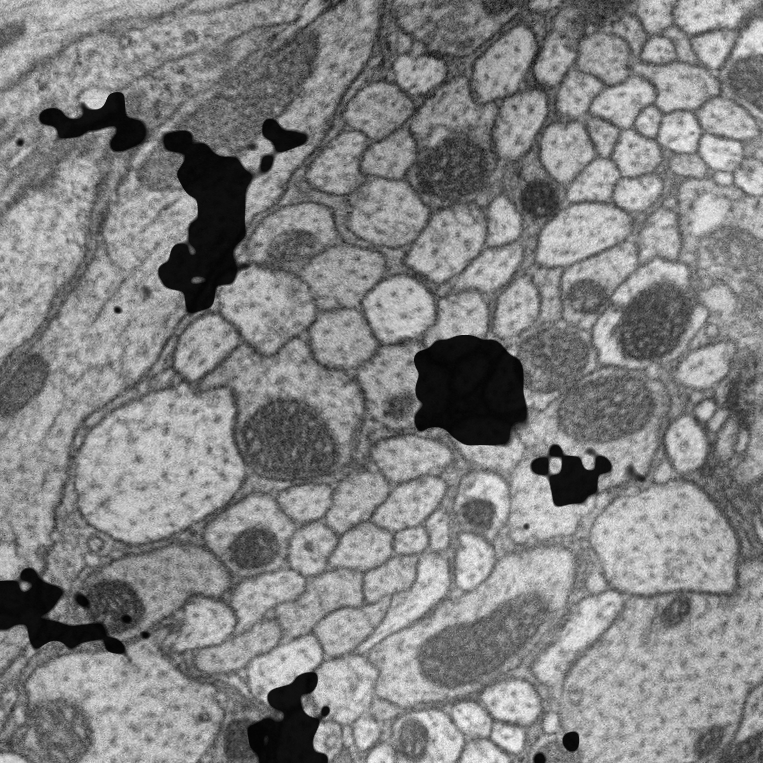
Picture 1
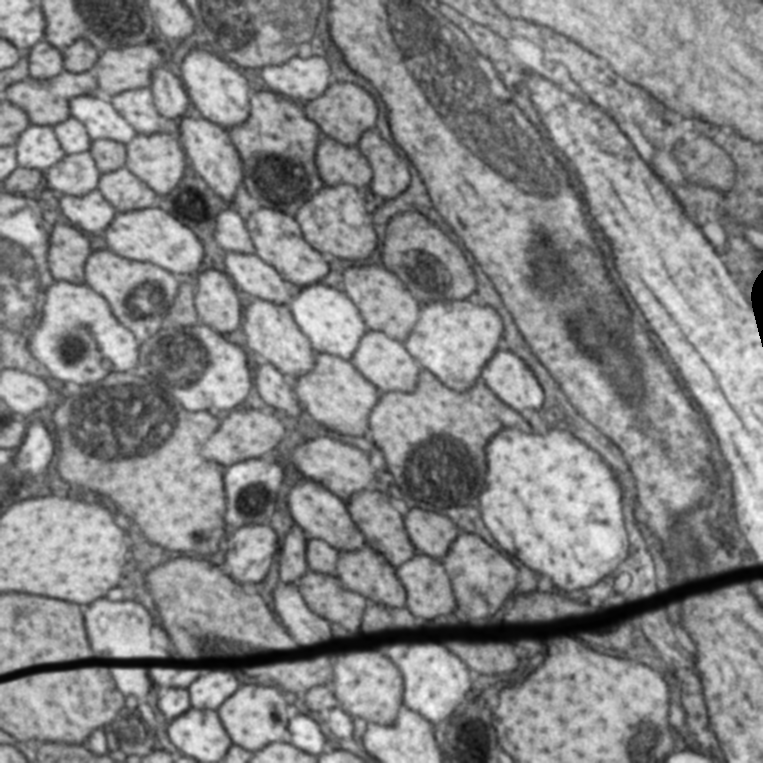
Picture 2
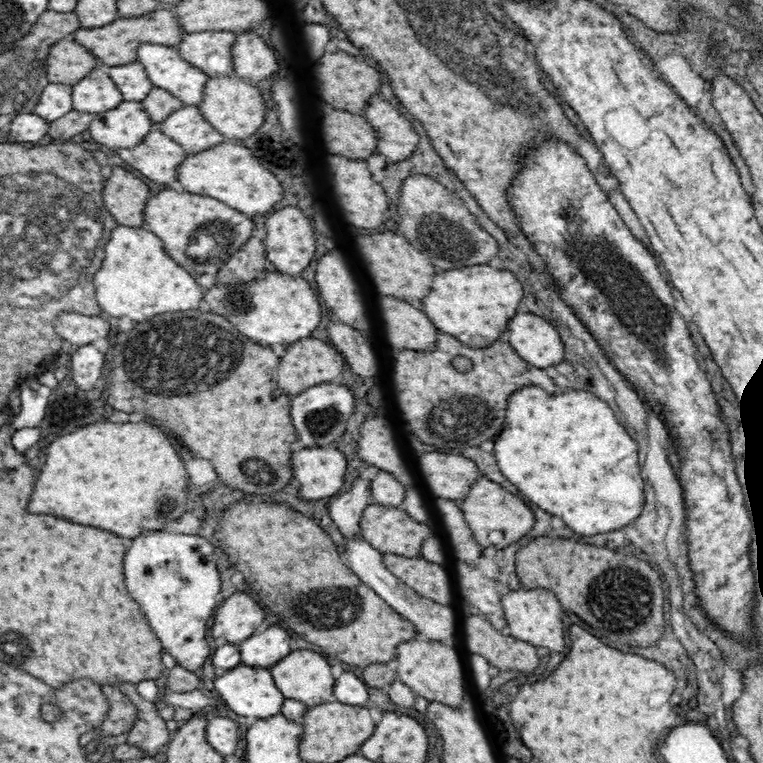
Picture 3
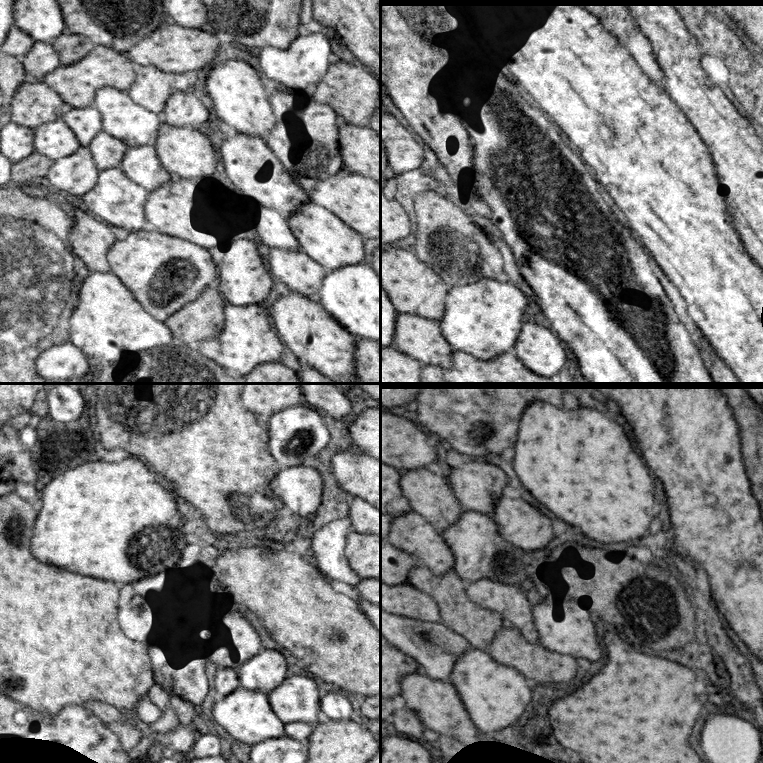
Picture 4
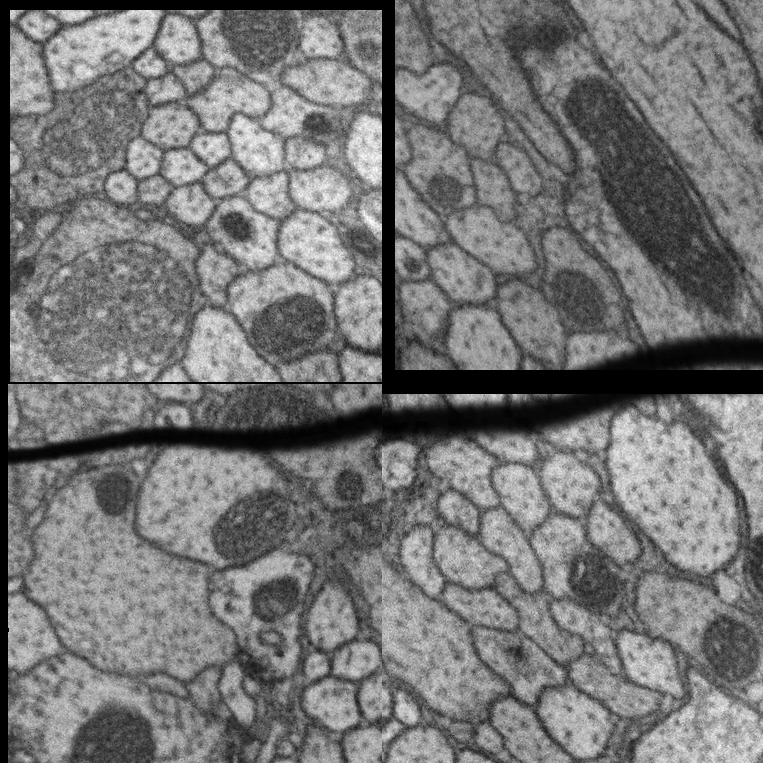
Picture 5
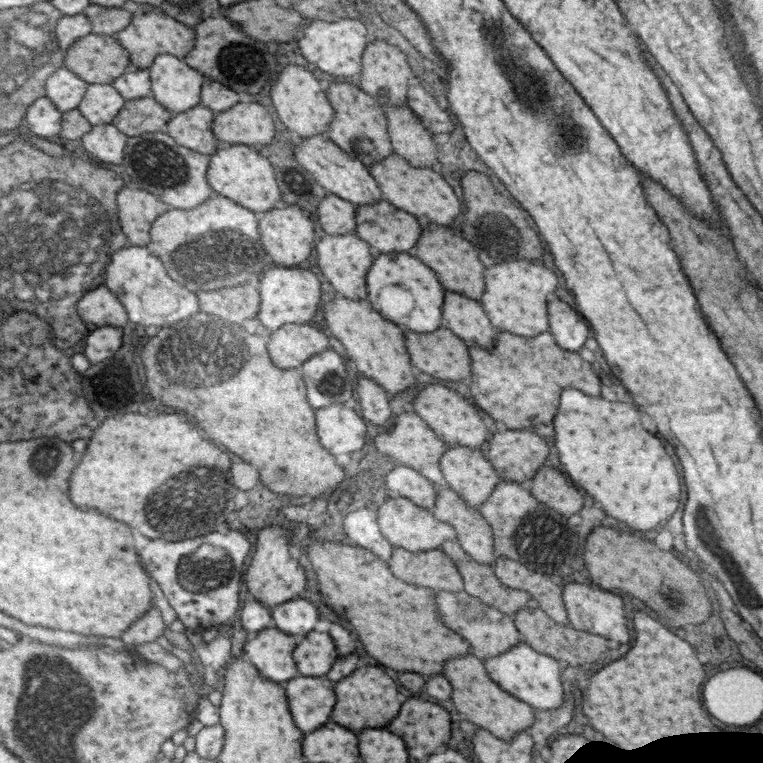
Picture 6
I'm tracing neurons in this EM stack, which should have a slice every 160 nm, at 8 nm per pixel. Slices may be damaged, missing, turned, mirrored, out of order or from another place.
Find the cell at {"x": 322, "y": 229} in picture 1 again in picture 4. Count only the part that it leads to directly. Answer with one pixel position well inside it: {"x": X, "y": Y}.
{"x": 444, "y": 232}

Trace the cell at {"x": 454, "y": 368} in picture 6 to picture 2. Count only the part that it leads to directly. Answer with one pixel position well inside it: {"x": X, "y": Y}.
{"x": 335, "y": 393}

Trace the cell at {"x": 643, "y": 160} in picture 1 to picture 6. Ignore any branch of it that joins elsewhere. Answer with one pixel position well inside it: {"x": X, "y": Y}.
{"x": 107, "y": 143}

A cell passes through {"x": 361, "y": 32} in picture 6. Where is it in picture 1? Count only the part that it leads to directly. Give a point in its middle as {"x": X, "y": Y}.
{"x": 423, "y": 74}

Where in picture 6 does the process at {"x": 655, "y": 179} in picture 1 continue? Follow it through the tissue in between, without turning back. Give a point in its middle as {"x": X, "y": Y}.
{"x": 175, "y": 175}

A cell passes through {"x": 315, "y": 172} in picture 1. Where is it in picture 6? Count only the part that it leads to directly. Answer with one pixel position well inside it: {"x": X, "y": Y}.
{"x": 432, "y": 118}

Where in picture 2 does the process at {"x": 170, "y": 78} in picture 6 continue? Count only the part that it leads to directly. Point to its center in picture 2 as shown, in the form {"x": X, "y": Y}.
{"x": 102, "y": 121}

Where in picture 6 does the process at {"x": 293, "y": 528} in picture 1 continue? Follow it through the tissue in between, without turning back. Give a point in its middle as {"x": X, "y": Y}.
{"x": 549, "y": 489}

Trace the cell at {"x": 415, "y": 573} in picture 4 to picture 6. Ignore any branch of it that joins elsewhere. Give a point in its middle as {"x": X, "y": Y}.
{"x": 479, "y": 582}

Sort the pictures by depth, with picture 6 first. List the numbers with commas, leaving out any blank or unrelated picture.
6, 5, 4, 3, 2, 1

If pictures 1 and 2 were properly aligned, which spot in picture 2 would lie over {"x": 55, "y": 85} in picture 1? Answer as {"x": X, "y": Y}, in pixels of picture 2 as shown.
{"x": 641, "y": 107}

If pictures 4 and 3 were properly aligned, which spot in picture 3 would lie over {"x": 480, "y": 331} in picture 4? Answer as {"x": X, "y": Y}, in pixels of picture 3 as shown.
{"x": 477, "y": 325}

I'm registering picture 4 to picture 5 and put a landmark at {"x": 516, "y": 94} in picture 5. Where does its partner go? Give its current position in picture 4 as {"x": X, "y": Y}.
{"x": 390, "y": 72}

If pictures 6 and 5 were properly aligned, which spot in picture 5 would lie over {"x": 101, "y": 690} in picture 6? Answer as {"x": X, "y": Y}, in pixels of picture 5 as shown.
{"x": 169, "y": 726}

